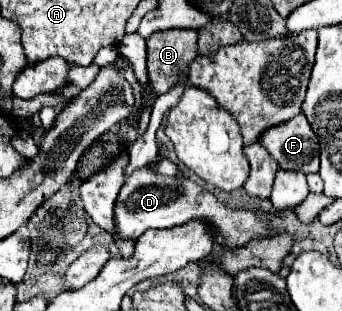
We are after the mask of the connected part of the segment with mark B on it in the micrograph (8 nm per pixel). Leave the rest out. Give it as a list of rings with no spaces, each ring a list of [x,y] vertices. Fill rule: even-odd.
[[[169,29],[153,33],[147,39],[147,73],[149,83],[157,95],[169,91],[179,75],[187,75],[189,63],[197,57],[197,29]]]

